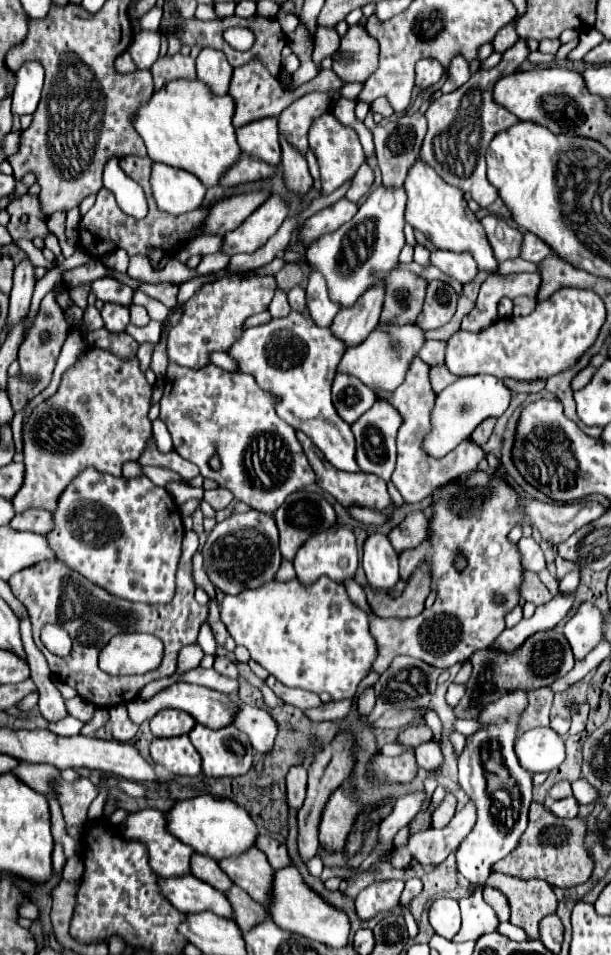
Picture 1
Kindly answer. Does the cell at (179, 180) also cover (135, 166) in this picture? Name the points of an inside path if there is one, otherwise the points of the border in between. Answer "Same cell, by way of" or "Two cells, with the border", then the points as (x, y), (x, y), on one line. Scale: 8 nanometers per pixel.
Two cells, with the border (153, 162), (151, 174), (149, 174), (149, 184), (152, 186), (153, 200), (155, 200), (158, 209), (169, 214), (181, 215), (201, 207)

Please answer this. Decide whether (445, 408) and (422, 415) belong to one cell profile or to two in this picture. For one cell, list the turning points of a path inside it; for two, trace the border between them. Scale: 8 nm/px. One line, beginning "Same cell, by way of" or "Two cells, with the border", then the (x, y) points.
Two cells, with the border (437, 394), (436, 404), (433, 406), (432, 411), (433, 427), (432, 430), (429, 430), (428, 434), (425, 434), (425, 439), (422, 443)

